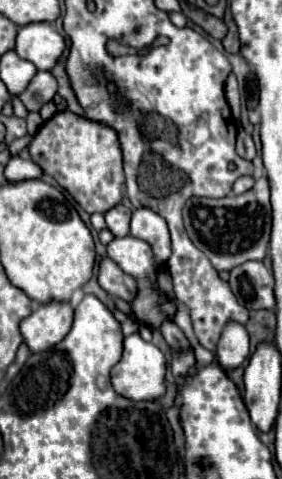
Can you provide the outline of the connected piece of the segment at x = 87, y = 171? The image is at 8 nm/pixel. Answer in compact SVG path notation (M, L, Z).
M71 111L55 113L35 133L29 145L29 153L31 159L61 187L65 187L87 213L105 213L121 203L125 177L117 133L111 127L77 117Z

